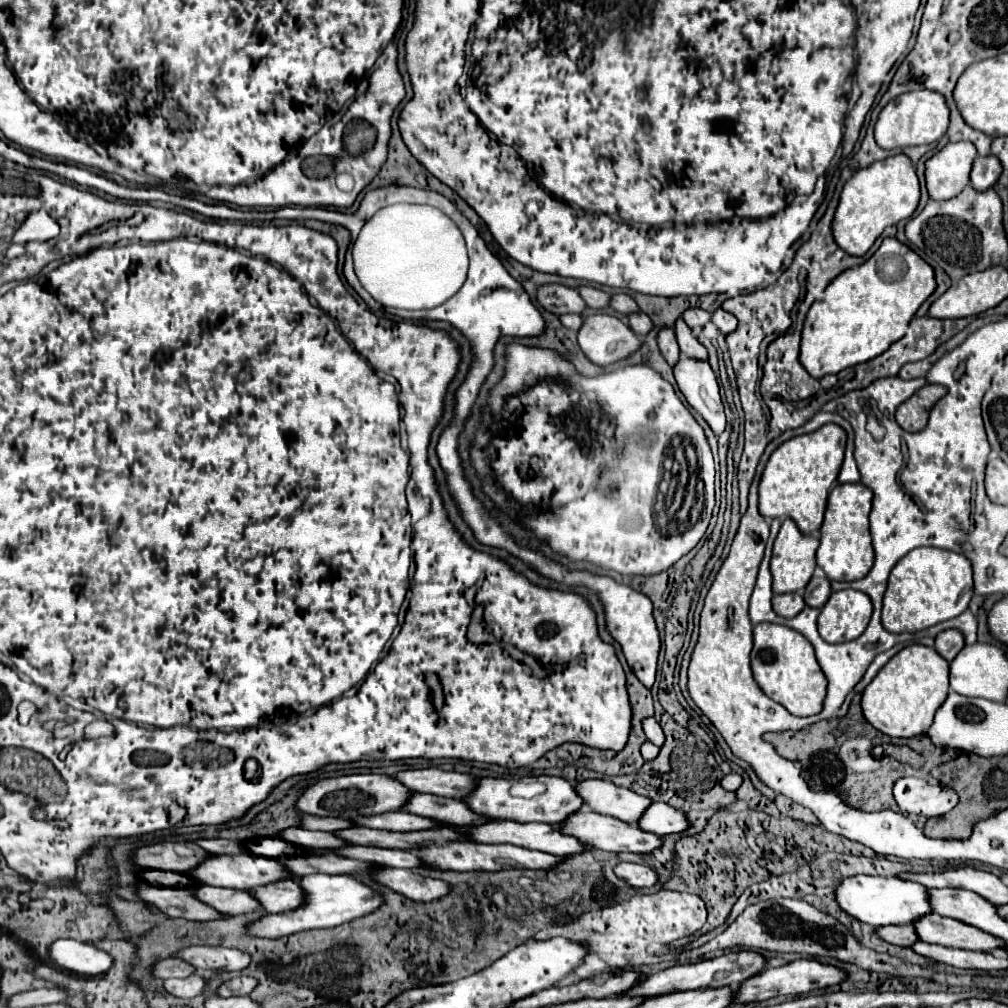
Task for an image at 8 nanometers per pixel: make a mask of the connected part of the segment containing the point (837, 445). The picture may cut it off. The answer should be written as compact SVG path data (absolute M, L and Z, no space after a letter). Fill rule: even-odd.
M837 424L783 442L769 458L759 482L759 512L767 518L791 518L803 534L821 528L827 496L843 464L847 434Z

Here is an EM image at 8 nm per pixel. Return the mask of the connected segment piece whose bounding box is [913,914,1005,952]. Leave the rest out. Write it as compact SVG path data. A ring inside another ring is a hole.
M939 914L921 916L913 922L915 934L919 940L929 944L941 944L949 948L965 948L965 950L995 950L1005 944L1003 940L997 940L995 936L989 936L987 932L981 932L965 922L945 918Z

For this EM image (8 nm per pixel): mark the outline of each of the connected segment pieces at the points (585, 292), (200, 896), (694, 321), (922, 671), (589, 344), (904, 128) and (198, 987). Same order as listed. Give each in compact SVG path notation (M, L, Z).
M579 286L579 288L577 288L577 292L579 292L579 296L583 296L583 300L585 300L585 304L587 304L589 308L599 310L599 308L609 306L609 294L605 294L605 292L603 292L603 290L599 290L599 288Z
M195 884L195 886L189 886L189 892L197 900L201 900L203 904L209 904L221 914L243 914L243 912L253 912L261 908L257 906L257 900L253 900L253 896L249 896L249 892L245 890Z
M687 308L685 312L683 312L683 320L687 322L687 326L689 328L701 328L701 326L705 326L705 322L711 318L711 314L709 312L705 312L705 310L701 310L701 308Z
M911 644L899 650L871 680L861 694L861 708L867 722L893 738L927 734L937 708L949 692L949 662L935 648Z
M609 314L585 316L577 340L585 356L599 366L627 358L641 344L623 320Z
M917 90L893 98L881 110L875 124L875 142L883 150L933 144L947 132L947 126L949 126L949 108L943 96L937 96L937 92L929 92L929 90Z
M193 974L193 976L183 978L183 980L165 980L163 988L173 996L193 998L193 996L197 996L197 994L201 994L205 990L205 980L201 976L197 976L197 974Z

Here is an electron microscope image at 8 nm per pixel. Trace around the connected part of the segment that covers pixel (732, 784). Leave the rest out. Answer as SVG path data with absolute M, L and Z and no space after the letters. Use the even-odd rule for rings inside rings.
M731 772L731 774L727 774L727 776L723 776L721 780L719 780L719 784L723 786L723 790L737 790L739 786L741 786L741 776L739 774L735 774L735 772Z

